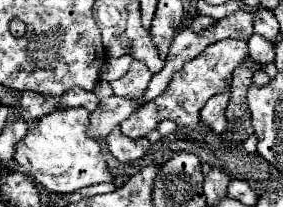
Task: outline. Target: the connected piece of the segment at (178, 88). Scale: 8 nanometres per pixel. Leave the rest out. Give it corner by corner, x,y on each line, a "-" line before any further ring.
225,38
225,40
219,40
215,44
209,44
201,54
197,54
193,60
189,60
179,70
179,74
175,74
175,78
171,80
171,86
167,86
167,90
161,96
157,96
155,100
141,106
135,114
131,114
131,118
127,118
121,124
121,134
129,136
133,140
143,138
149,132
153,132
161,120
173,120
177,126
183,126
183,128
195,128
199,124
201,108
207,104
207,100
211,96
227,90
229,78
233,76
233,70
237,66
247,66
253,72
263,70
263,64
249,56
247,42

